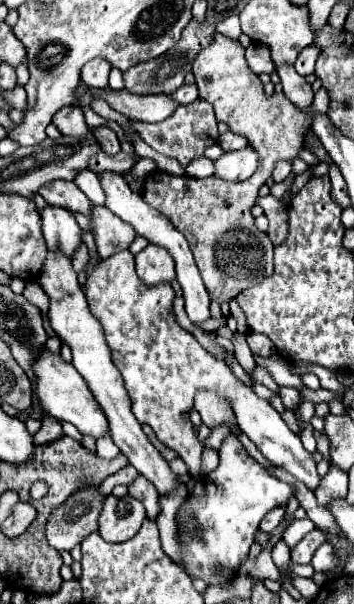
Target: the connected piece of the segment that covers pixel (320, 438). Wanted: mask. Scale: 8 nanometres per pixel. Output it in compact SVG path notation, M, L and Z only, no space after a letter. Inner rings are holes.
M314 431L314 439L316 439L316 451L322 453L322 457L326 461L330 461L330 455L328 455L328 449L330 449L330 441L326 437L326 433L320 433L320 431Z

